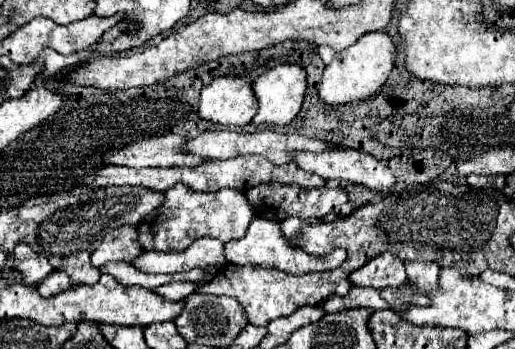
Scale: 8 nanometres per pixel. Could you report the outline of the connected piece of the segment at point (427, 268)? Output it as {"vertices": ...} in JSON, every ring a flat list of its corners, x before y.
{"vertices":[[419,261,407,263,407,279,423,289,433,289,437,285,437,271,439,271,437,263,419,263]]}

